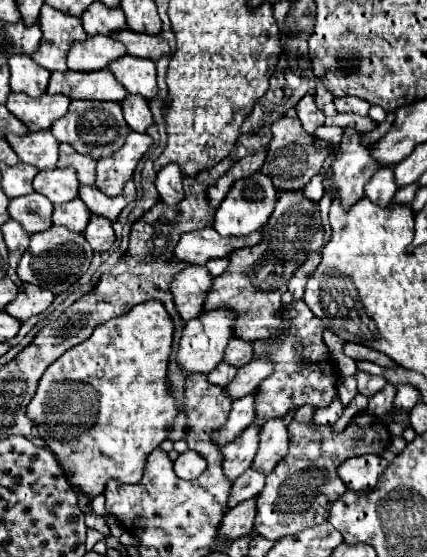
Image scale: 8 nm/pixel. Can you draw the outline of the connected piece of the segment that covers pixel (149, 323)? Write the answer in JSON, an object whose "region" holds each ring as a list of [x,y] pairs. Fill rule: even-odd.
{"region":[[[150,300],[148,304],[138,304],[132,312],[94,328],[88,340],[64,352],[40,378],[36,396],[28,404],[28,416],[38,426],[36,436],[44,438],[44,448],[56,454],[70,484],[90,498],[102,494],[106,482],[112,478],[126,484],[138,484],[148,454],[168,438],[170,426],[178,416],[174,390],[166,378],[172,336],[174,322],[166,308],[158,300]]]}

